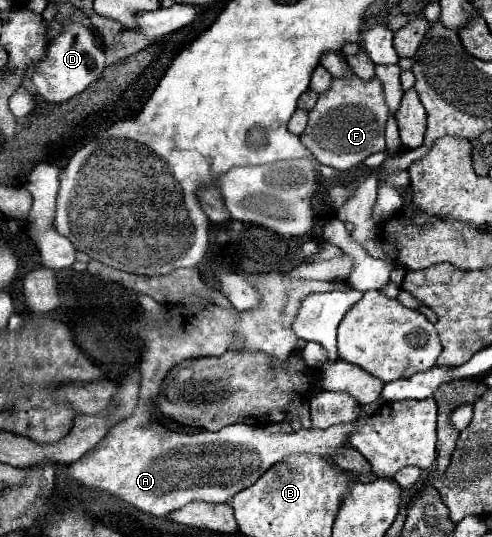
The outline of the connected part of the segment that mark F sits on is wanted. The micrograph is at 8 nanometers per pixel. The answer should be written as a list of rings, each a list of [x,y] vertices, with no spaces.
[[[352,68],[340,78],[332,78],[328,92],[318,96],[316,106],[308,114],[308,126],[302,132],[302,144],[314,154],[314,158],[336,170],[350,170],[358,166],[370,154],[382,152],[384,144],[384,126],[388,120],[388,106],[384,100],[384,86],[374,76],[372,80],[360,80]]]

